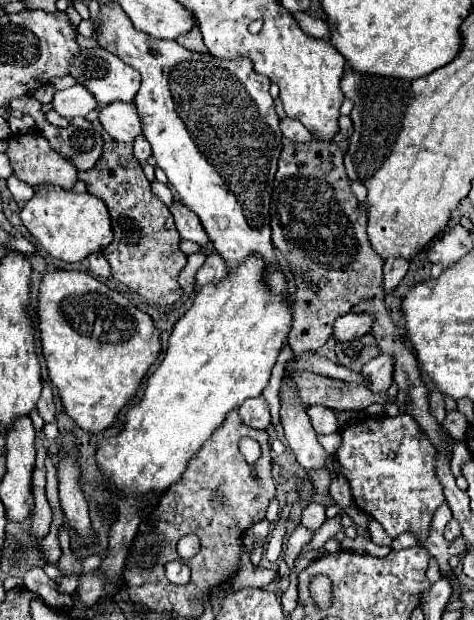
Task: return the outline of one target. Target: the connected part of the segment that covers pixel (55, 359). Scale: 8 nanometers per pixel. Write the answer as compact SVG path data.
M47 271L39 287L39 331L43 357L49 379L57 387L65 413L87 433L99 433L117 421L117 413L135 395L141 379L161 351L159 331L151 317L133 307L129 299L109 289L89 273L81 271Z

